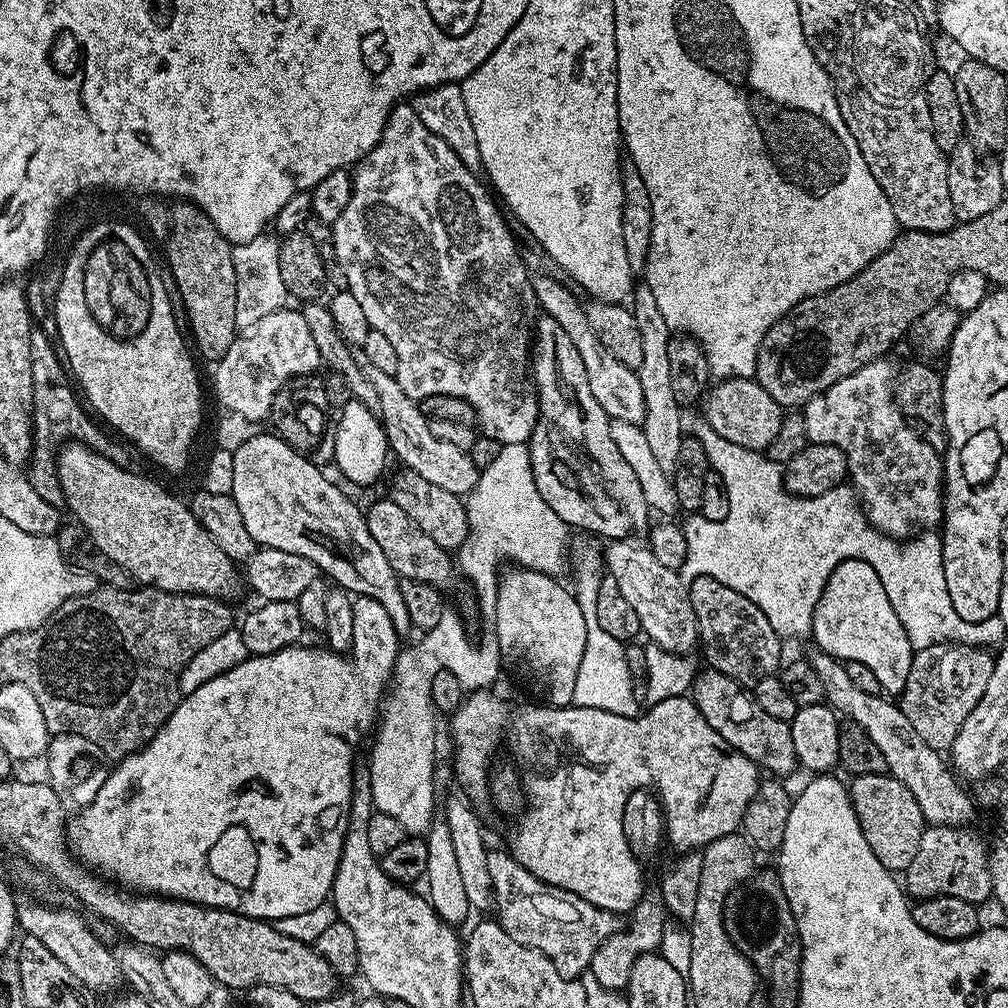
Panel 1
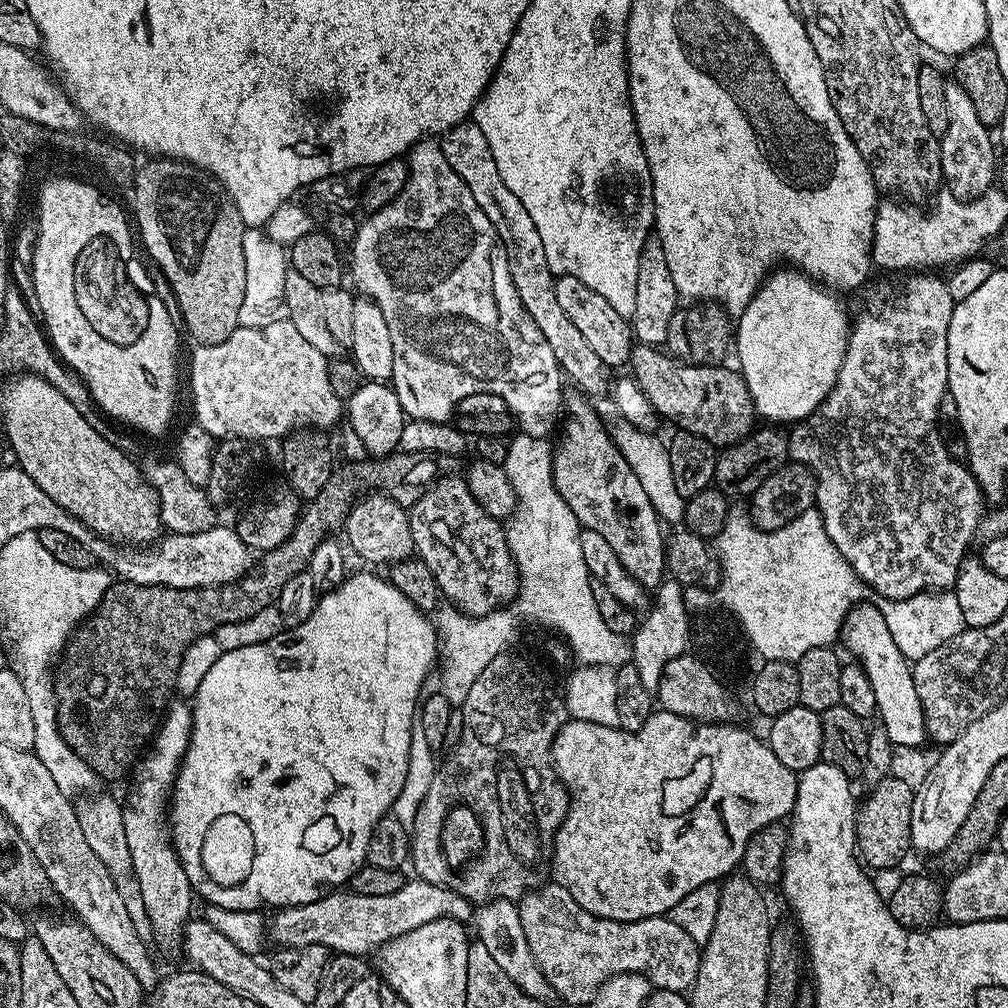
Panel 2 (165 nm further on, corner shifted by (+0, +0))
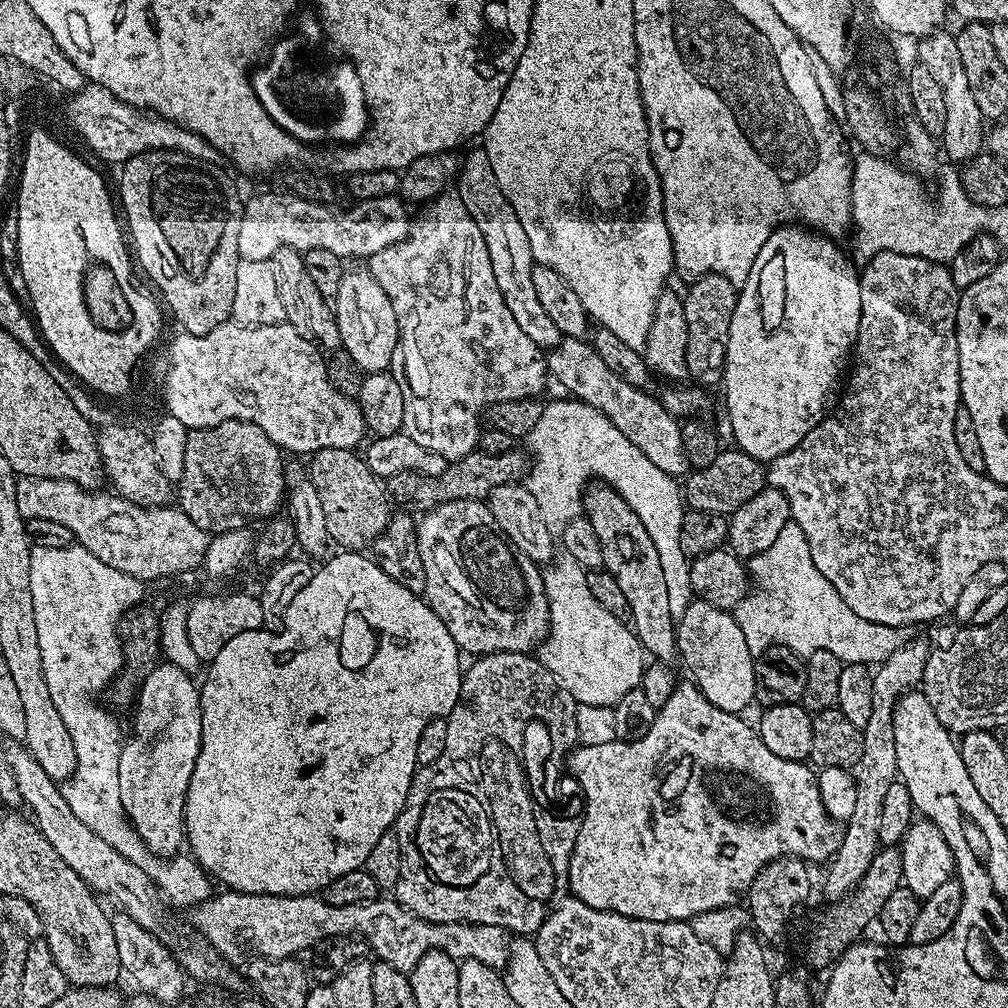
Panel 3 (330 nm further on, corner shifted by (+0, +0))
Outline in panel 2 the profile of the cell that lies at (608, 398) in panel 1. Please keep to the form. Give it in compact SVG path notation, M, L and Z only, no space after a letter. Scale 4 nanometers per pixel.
M459 122L452 124L443 133L443 136L444 140L441 139L439 145L440 149L444 151L446 162L450 162L453 170L464 179L470 194L474 194L474 202L478 202L482 214L486 214L486 218L490 218L496 235L499 236L500 243L504 245L508 255L510 274L514 278L514 286L522 298L524 308L538 322L538 330L542 330L546 342L550 342L550 350L554 350L554 358L557 364L560 365L567 375L568 372L572 375L573 382L577 384L573 385L581 393L587 394L592 398L604 396L607 392L609 395L609 369L602 362L602 358L598 358L598 354L594 354L594 349L590 347L590 342L586 342L586 338L582 338L582 333L578 331L578 326L574 326L574 322L570 322L570 318L566 318L566 313L562 310L562 306L558 306L558 294L556 293L557 277L553 276L550 266L546 262L546 250L542 246L542 238L538 235L538 230L534 226L534 221L530 219L530 214L526 214L526 206L522 206L522 202L518 202L518 198L514 198L510 186L506 186L506 182L502 182L502 174L498 174L498 166L492 157L490 142L486 142L486 134L482 134L482 130L474 122Z

